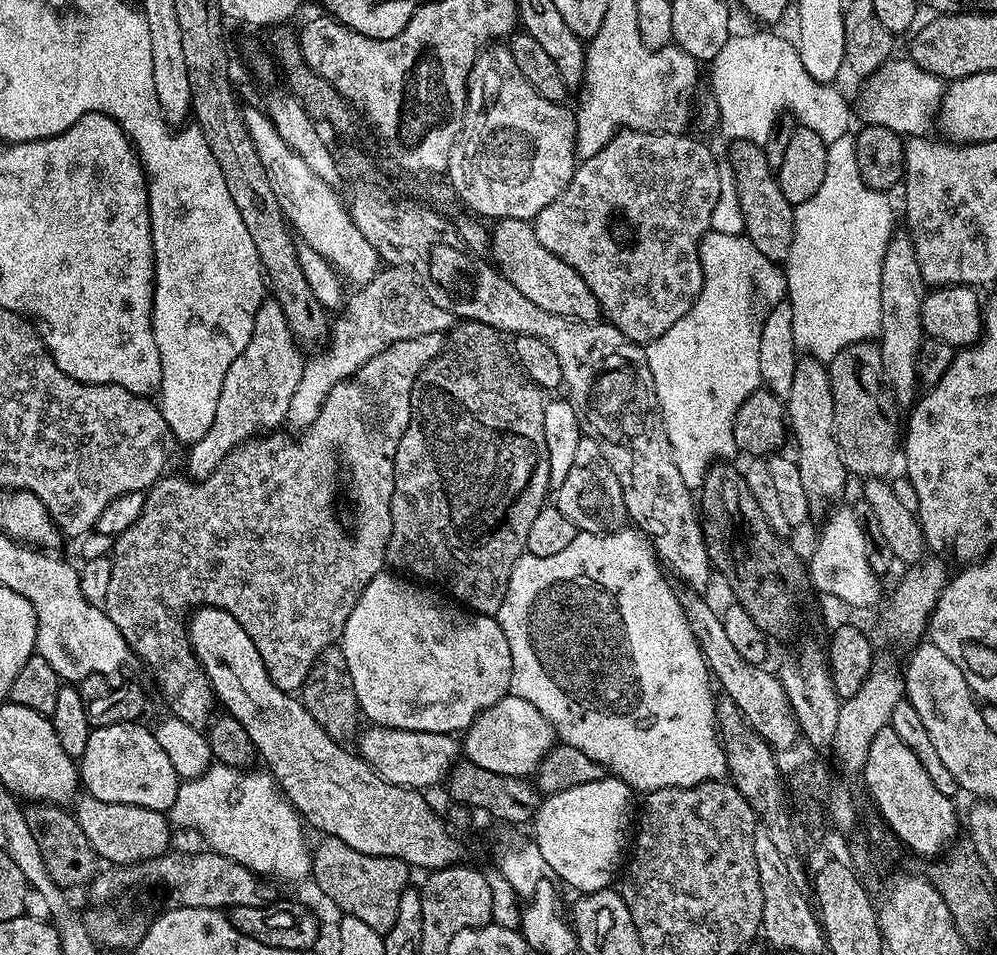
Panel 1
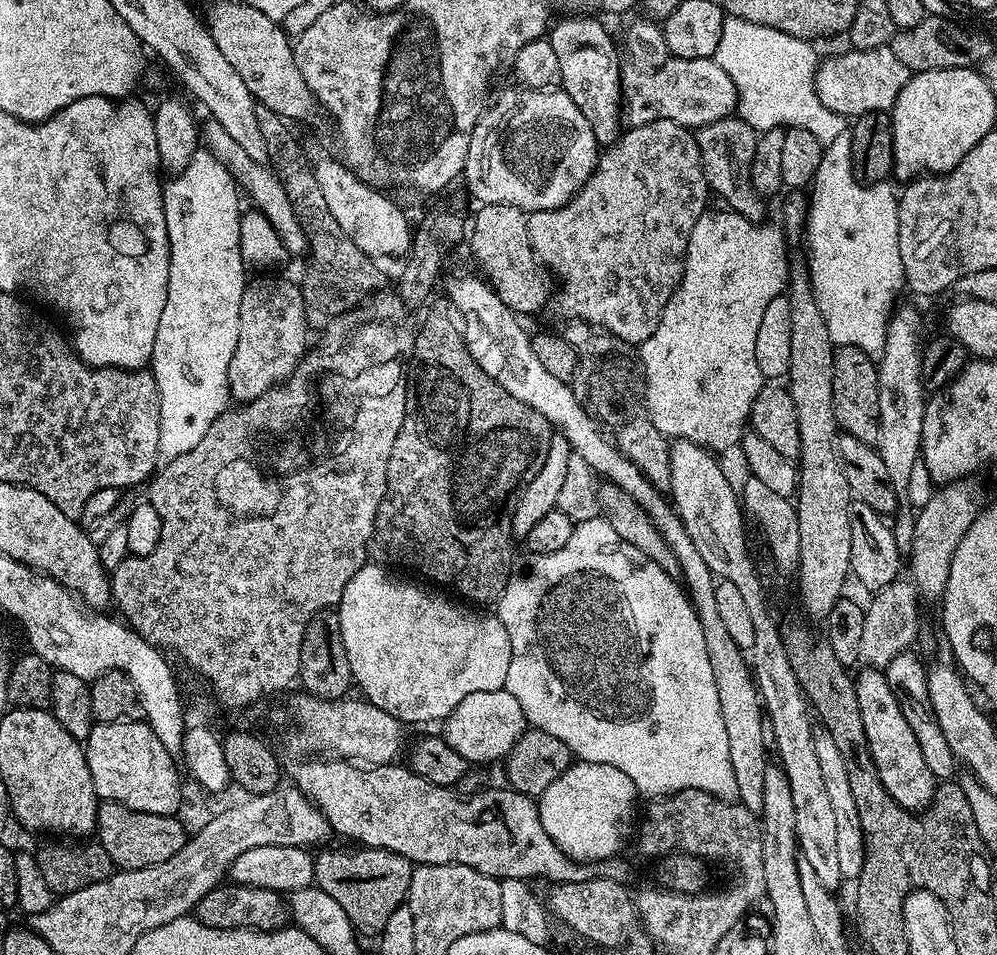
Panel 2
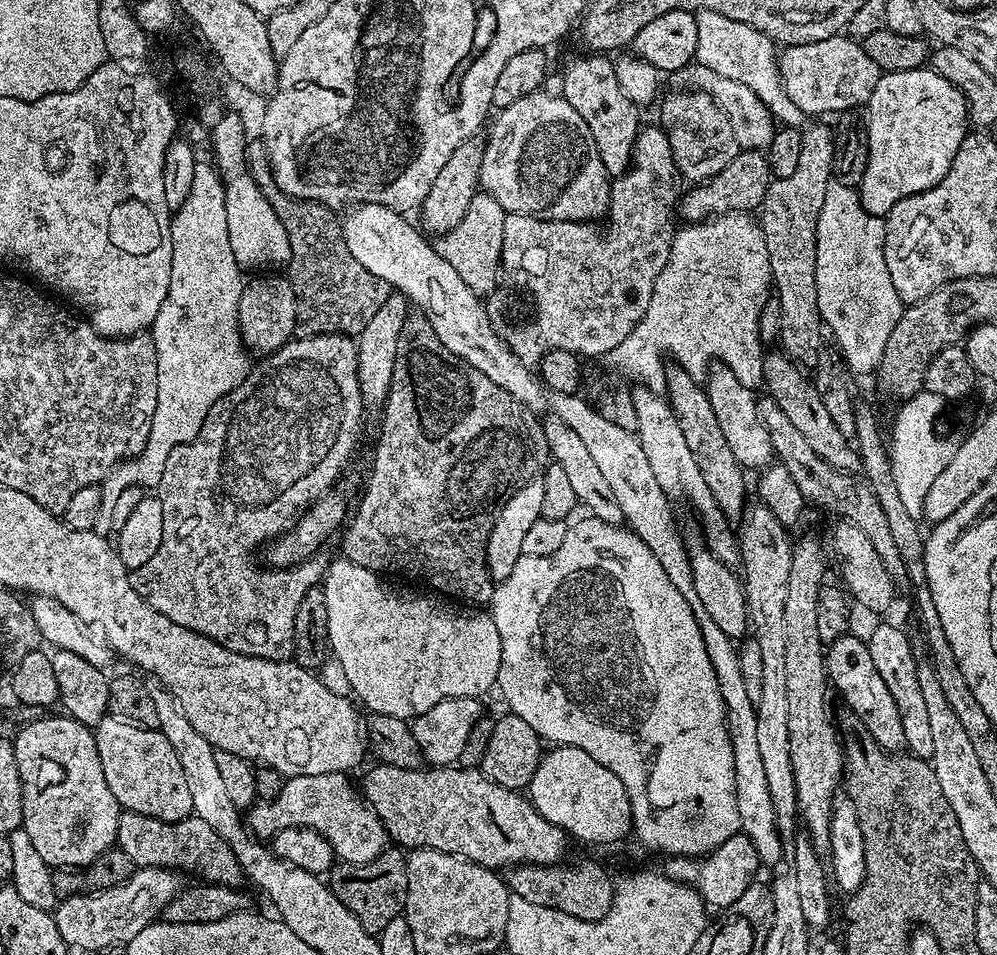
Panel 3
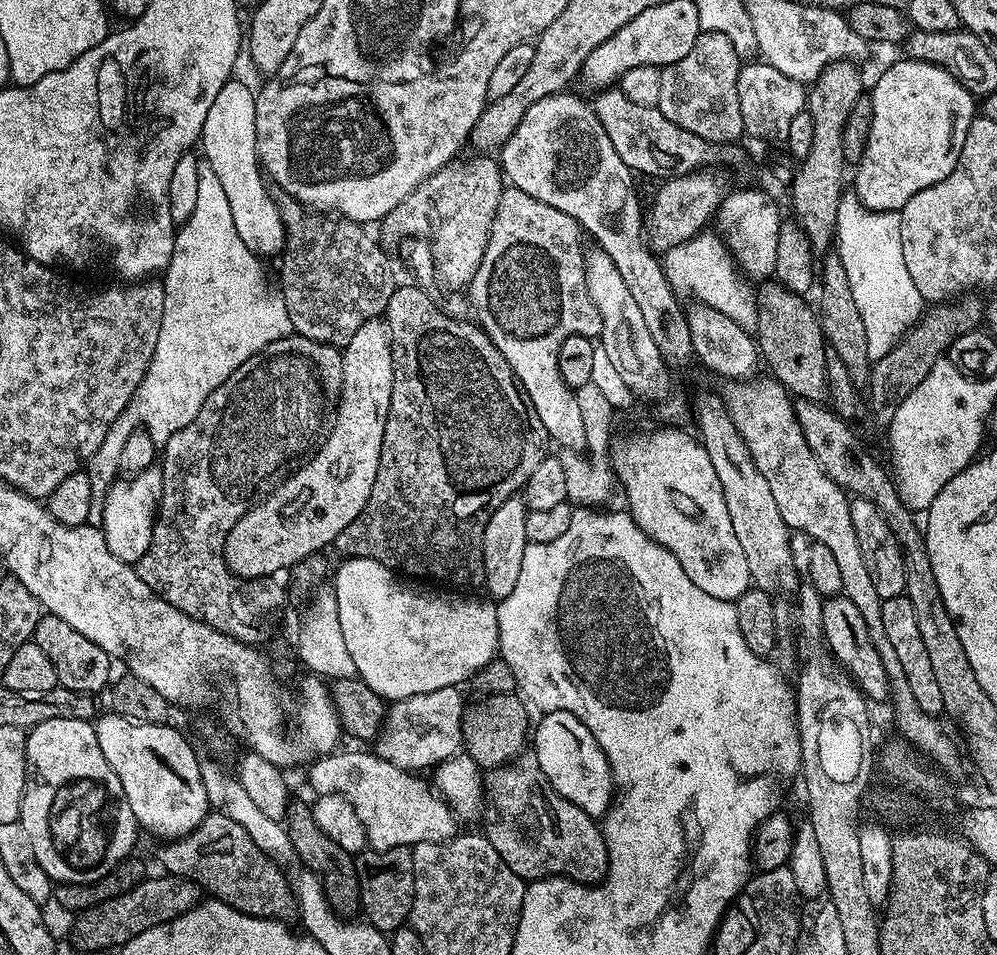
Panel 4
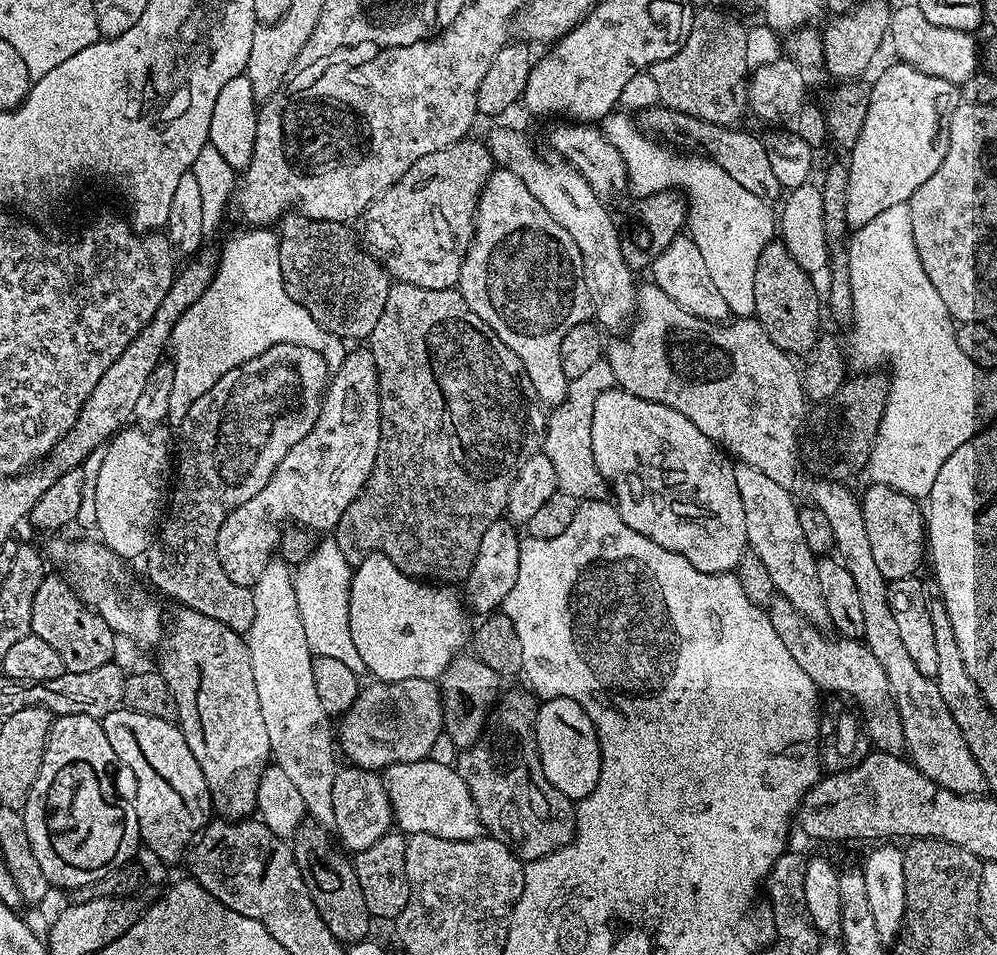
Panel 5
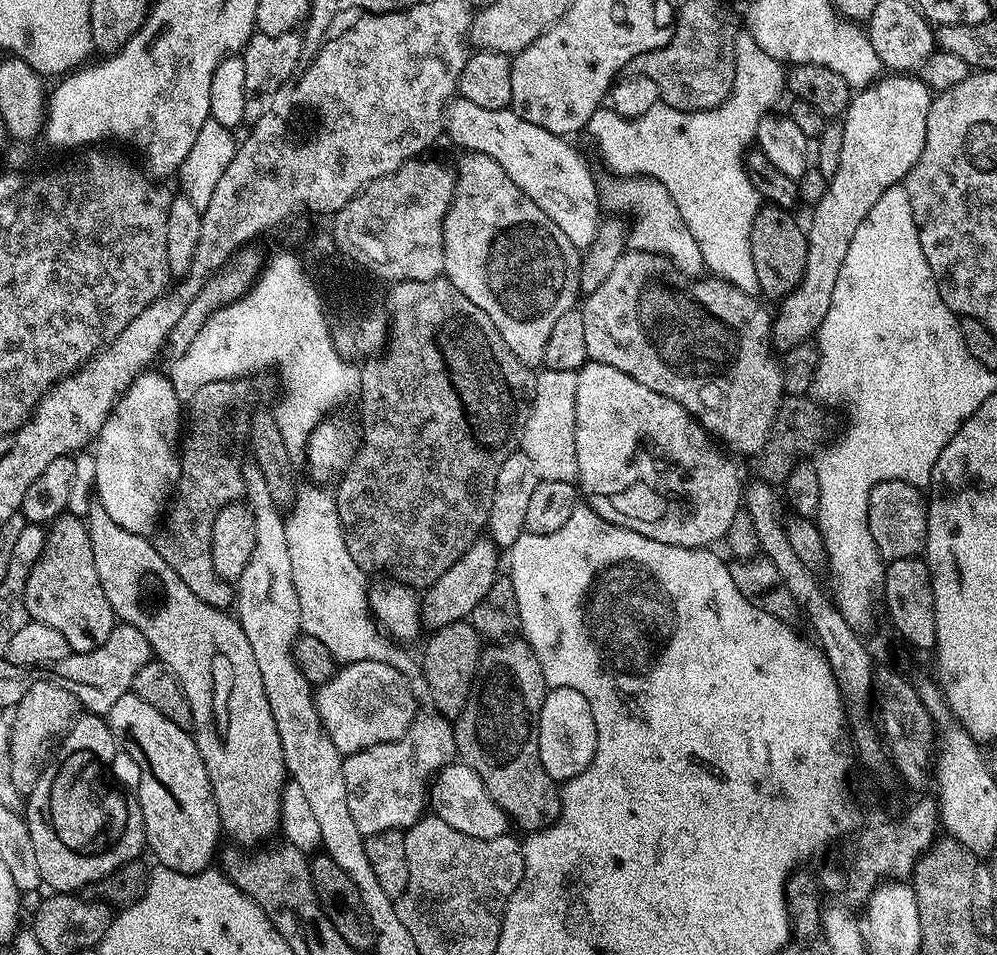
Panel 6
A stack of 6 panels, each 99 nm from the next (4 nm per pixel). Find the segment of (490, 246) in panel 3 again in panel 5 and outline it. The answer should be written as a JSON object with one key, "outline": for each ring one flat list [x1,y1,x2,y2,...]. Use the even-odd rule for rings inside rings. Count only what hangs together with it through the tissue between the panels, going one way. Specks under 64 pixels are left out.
{"outline":[[465,138,418,158,379,198,362,213,367,247,384,266,389,277,401,284,426,286,426,290,455,289,460,282,460,267,468,246,472,243,472,230,476,223,476,202,484,184,492,177,494,161,483,139]]}

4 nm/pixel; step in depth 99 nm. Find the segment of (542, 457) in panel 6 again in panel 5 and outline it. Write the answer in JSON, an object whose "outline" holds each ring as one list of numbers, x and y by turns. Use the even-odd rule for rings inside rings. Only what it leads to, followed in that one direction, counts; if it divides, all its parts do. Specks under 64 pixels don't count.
{"outline":[[601,358,582,374,582,378,568,381,568,393,564,401,555,405,547,417,542,433,542,455,550,458,554,466,556,487,559,491,570,494,578,502,602,500,606,496,606,485,598,466,594,462,594,450,590,446,590,422,592,407,600,392,616,384,607,359]]}

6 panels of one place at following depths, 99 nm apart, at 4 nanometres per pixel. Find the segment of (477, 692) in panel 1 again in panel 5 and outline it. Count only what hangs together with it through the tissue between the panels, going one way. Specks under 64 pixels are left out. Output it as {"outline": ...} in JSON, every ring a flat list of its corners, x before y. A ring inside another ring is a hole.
{"outline":[[371,552,363,562,355,565,352,573,352,586,350,588,350,632,354,638,354,644,358,646,358,654,362,654,362,662,365,669,370,673,373,672,375,679,380,682,387,682,389,684,401,684,403,680,410,678,422,678,423,680,436,680,446,670,446,666,450,666,453,658,461,655,465,651,464,643,466,645,470,640,470,626,468,628,468,616,466,611,466,604,458,595,452,586,433,586,428,582,421,582,413,577,402,574,398,570,398,566,394,566,394,562,390,562,390,558,386,558,380,552]]}

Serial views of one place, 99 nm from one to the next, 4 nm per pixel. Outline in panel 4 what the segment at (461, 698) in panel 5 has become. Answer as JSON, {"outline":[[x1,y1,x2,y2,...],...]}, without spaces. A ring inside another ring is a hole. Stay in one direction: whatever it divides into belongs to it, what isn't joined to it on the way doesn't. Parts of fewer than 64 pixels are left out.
{"outline":[[511,692,494,693,492,696,477,699,476,702,476,705,469,703,464,709,464,721,460,731,463,751,481,769,501,768,525,751,529,743,529,705,519,695]]}

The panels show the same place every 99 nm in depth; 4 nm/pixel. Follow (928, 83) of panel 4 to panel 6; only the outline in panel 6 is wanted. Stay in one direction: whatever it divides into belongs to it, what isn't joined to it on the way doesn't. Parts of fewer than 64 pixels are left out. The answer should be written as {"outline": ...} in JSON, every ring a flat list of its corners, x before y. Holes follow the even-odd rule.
{"outline":[[884,74,868,85,859,89,851,97,848,110,842,117,842,162,838,162,838,174,827,181,827,188,811,209,812,225,806,228,808,237,808,253,806,254,806,270,800,279,800,285,779,303,780,313,775,314,770,324,770,339,773,349,781,353,790,351,804,341,811,341,819,332,826,318,826,310,830,310,830,302,834,298,834,286,838,282,838,270,846,258,846,250,850,250,850,238,858,231,858,226,870,214,870,206,886,194,886,190,897,187,907,181,910,170,920,160,926,142,926,118,934,99,934,92,923,83,916,74]]}

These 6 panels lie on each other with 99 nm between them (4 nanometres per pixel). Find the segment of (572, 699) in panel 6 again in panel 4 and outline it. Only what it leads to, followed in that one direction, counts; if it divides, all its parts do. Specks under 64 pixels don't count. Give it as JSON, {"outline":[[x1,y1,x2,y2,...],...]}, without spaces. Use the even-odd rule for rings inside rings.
{"outline":[[550,710,541,716,544,717,537,728,535,725,530,744,548,785,563,800,581,808,587,816,603,817,614,803,614,781,606,754,598,746,594,734,586,730,584,721,578,719,574,712]]}

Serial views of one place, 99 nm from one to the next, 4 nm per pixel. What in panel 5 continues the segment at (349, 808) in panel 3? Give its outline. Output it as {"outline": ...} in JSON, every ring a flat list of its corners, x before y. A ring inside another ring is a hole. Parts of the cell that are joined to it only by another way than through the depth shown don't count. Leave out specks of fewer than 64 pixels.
{"outline":[[425,758,409,764,390,764,386,769,386,787,392,803,394,824,399,831,405,834,434,834,451,840,480,839,482,825,478,806,466,782,462,782,451,763,439,764,436,758]]}

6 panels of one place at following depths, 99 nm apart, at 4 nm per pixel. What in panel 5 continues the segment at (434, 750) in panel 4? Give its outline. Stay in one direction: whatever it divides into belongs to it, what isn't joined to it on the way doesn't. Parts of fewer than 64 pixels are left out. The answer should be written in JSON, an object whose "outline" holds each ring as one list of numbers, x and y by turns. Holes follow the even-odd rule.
{"outline":[[410,678,401,684,365,683,354,706,338,724,338,748,357,768,384,770,390,764,409,764,433,755,432,747,442,740,444,707,436,680]]}

